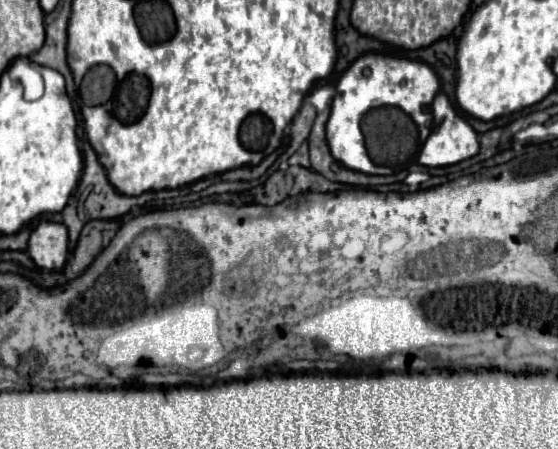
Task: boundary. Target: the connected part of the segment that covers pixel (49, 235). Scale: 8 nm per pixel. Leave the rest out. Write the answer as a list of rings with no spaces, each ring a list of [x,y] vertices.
[[[40,223],[28,243],[28,253],[40,269],[62,271],[68,255],[68,231],[62,223]]]

